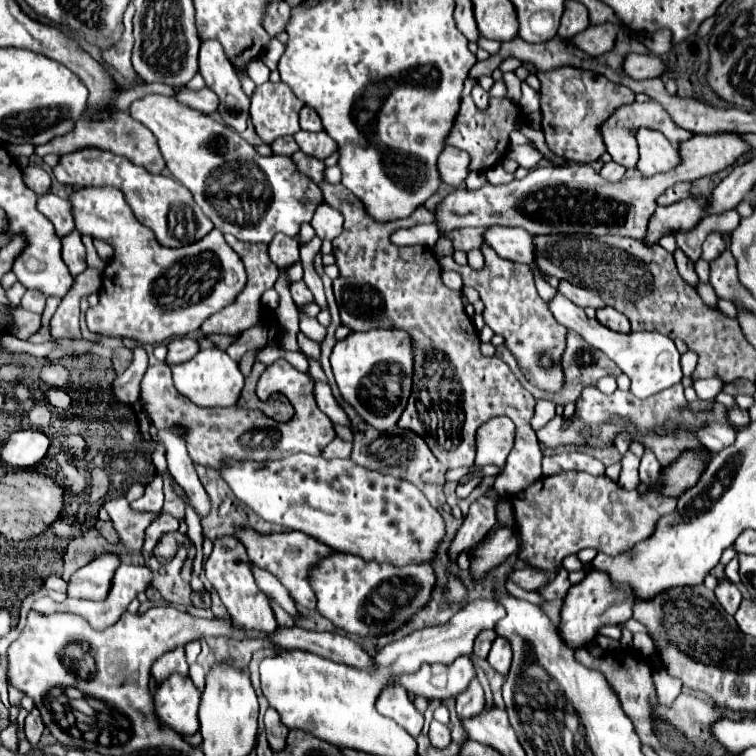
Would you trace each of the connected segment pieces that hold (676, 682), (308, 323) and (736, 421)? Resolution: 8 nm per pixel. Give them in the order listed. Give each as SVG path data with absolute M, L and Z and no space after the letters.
M658 669L654 673L652 681L654 681L654 691L656 691L660 705L672 705L674 699L680 695L680 689L682 689L680 679L670 677L664 669Z
M300 317L300 331L306 335L306 337L310 337L310 339L314 339L314 341L318 341L318 343L322 343L324 341L324 337L326 337L326 329L316 321L316 319L310 319L310 317Z
M728 407L728 417L730 417L732 425L736 425L736 427L744 427L748 423L748 411L744 411L740 407Z

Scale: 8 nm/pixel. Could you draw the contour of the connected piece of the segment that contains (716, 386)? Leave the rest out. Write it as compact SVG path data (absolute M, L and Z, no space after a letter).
M708 377L708 379L696 379L694 381L694 389L698 393L700 399L712 399L718 393L722 393L722 389L726 387L726 381L720 381L720 377Z

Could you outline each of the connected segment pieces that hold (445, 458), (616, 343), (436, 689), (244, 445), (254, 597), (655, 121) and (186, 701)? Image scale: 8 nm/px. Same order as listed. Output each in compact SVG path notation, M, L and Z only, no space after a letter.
M340 183L336 185L336 189L338 189L338 197L344 197L344 205L342 205L344 231L334 239L334 257L340 269L340 277L334 279L334 295L340 307L342 323L352 331L368 331L376 327L398 327L398 329L406 329L414 339L414 385L398 425L404 429L412 429L420 437L424 437L432 453L438 457L438 461L448 469L454 469L454 467L474 463L474 453L476 453L474 433L482 425L482 421L494 415L508 415L516 425L516 445L514 445L514 453L508 455L506 467L496 477L493 487L501 497L506 497L520 491L522 487L528 487L530 483L534 483L534 479L538 481L543 477L542 451L540 451L536 433L530 425L534 417L536 399L520 385L516 375L502 359L484 357L480 353L478 331L472 319L464 311L462 295L460 291L452 291L442 283L442 269L438 265L436 255L428 247L398 247L390 241L390 235L396 229L414 227L420 223L432 223L434 215L424 205L420 205L404 221L378 223L370 217L370 213L366 213L366 209L362 209L362 201L358 201L354 193L350 193Z
M560 293L550 301L550 311L556 317L558 323L562 323L566 329L576 331L586 343L606 353L620 369L626 373L632 381L630 391L636 397L650 397L654 393L660 393L676 383L680 383L680 353L674 345L674 341L666 335L660 335L656 331L630 331L630 333L614 333L612 329L606 329L600 321L590 319L582 307L574 305L570 299L562 297Z
M458 657L458 661L450 665L422 665L418 673L394 677L394 685L400 685L408 693L422 695L428 699L446 699L462 693L474 675L476 671L470 657Z
M276 359L260 375L256 383L256 395L260 401L266 401L270 393L276 393L276 391L284 393L296 409L294 417L286 423L274 421L272 417L264 415L260 409L198 407L190 399L186 397L182 399L182 395L174 389L170 367L166 363L148 367L140 384L140 397L144 400L146 411L150 413L154 425L158 429L164 429L170 425L188 427L188 437L186 437L188 453L194 463L200 463L206 467L218 467L222 465L222 461L230 461L230 457L234 457L236 461L242 461L242 459L266 461L266 459L278 459L278 457L286 457L290 453L300 453L300 451L310 453L310 455L322 453L322 449L336 437L336 433L334 433L334 423L316 405L314 381L308 375L296 371L286 359Z
M232 535L216 539L213 542L212 553L204 563L204 571L238 629L256 629L260 633L272 633L278 627L268 597L262 591L258 591L254 583L246 549L238 539L234 539Z
M646 101L646 103L630 103L630 105L624 105L624 107L618 107L614 109L614 113L610 113L610 119L602 121L602 125L598 127L598 131L602 133L602 141L610 153L610 157L624 165L626 169L634 169L636 167L636 161L638 161L638 143L634 141L634 129L636 127L652 127L652 129L658 129L658 131L664 131L666 137L672 141L672 143L682 143L692 137L692 133L678 125L674 125L674 121L670 119L670 115L666 113L666 109L662 109L662 105L658 105L658 101Z
M172 673L156 685L154 713L156 719L180 735L194 735L200 729L198 707L202 690L196 689L190 677Z

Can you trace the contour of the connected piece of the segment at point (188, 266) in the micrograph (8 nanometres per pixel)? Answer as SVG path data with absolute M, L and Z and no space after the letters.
M82 187L82 189L74 189L68 195L68 201L72 203L74 209L76 229L82 235L100 239L114 249L114 257L108 261L102 275L100 303L98 307L90 307L86 313L88 329L96 335L130 337L142 345L162 343L166 339L198 331L198 327L210 315L230 305L230 301L234 301L234 297L238 297L238 293L242 293L242 289L246 287L246 267L242 267L242 259L238 257L238 253L234 253L234 249L230 249L230 245L226 245L224 235L218 229L214 229L202 241L196 241L192 245L182 245L178 249L170 249L160 245L154 233L134 217L120 189Z

